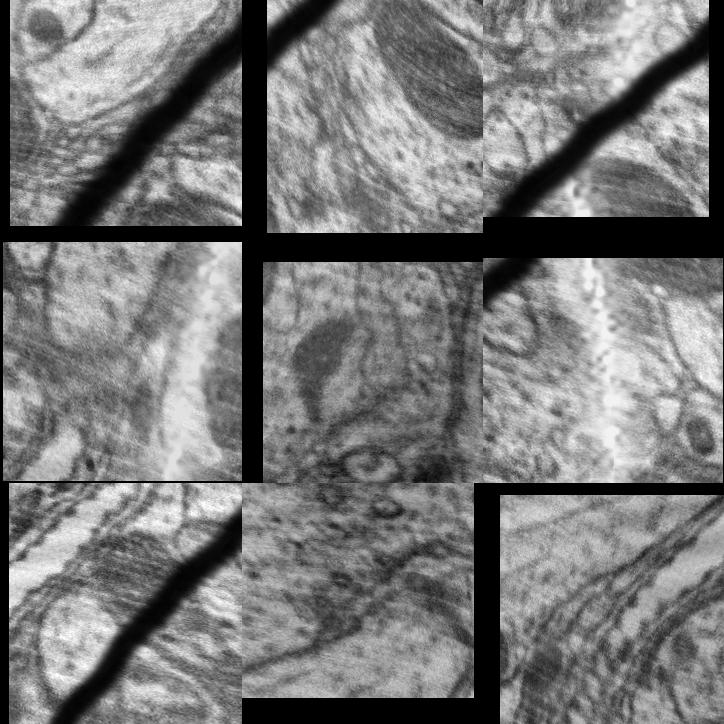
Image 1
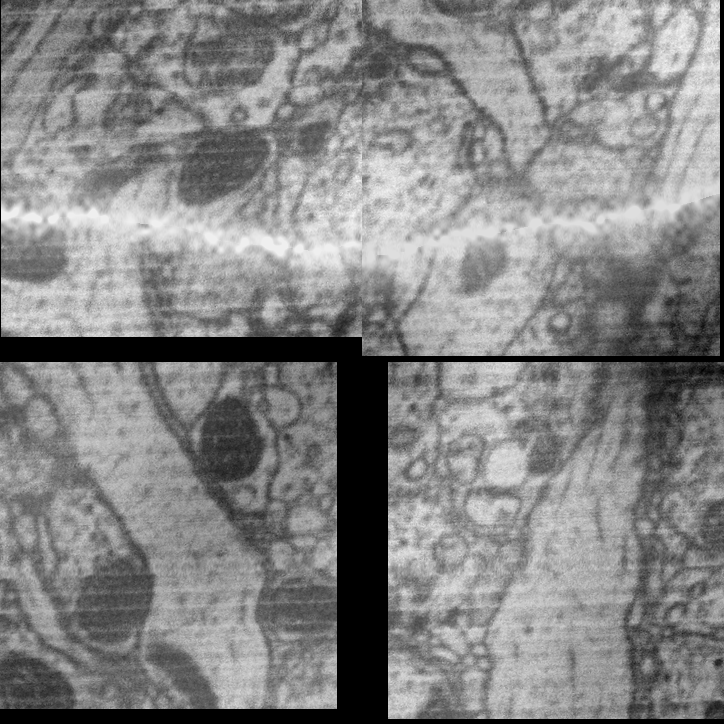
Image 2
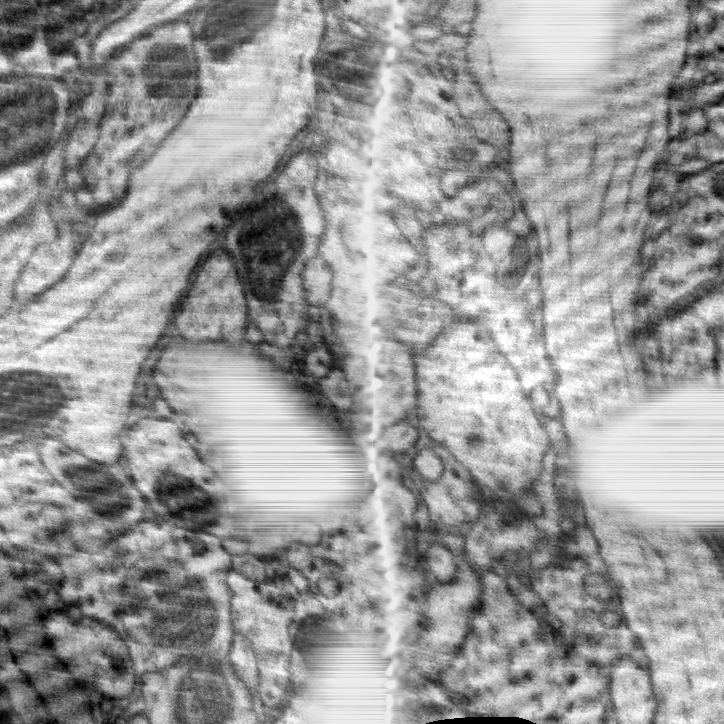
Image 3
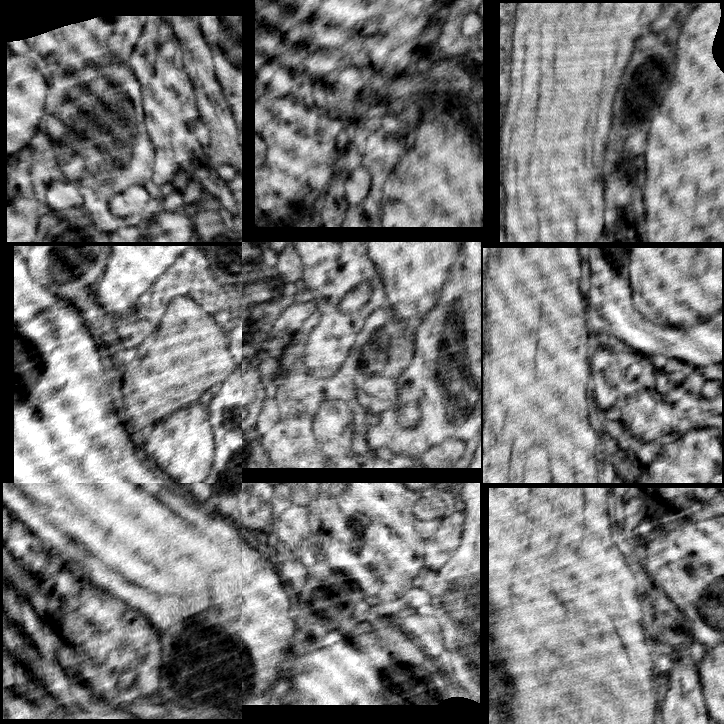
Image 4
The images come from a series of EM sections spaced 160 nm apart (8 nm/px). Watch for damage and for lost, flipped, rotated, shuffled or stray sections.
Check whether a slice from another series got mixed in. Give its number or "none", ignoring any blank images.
none

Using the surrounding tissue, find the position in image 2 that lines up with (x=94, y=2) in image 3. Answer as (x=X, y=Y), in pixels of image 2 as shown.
(x=29, y=669)

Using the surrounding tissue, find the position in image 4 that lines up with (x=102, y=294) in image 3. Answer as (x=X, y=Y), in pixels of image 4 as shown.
(x=59, y=483)

